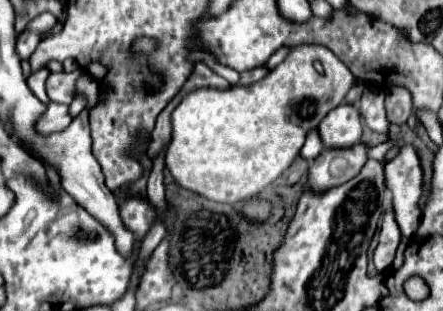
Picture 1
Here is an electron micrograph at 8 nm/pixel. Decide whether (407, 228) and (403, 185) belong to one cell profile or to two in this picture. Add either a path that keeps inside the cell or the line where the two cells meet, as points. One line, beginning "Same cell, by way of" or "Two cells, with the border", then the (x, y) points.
Same cell, by way of (402, 207)

